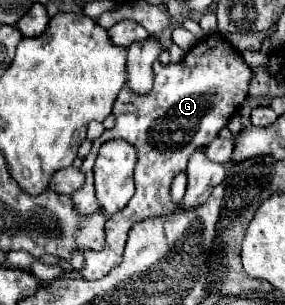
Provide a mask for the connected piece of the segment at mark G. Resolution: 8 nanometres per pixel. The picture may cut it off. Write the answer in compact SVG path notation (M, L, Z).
M210 34L202 38L180 62L168 66L154 62L154 86L148 94L136 94L130 90L128 84L124 84L112 110L112 114L116 116L116 126L112 130L104 130L102 136L92 142L92 150L80 166L86 180L82 188L70 194L70 198L74 202L74 210L80 216L90 216L98 210L92 184L92 168L98 156L98 148L102 146L102 142L112 138L122 138L136 148L138 154L138 162L134 168L136 194L118 214L106 220L104 248L84 252L86 262L80 274L86 280L98 280L106 276L112 268L116 268L122 262L128 230L136 222L146 220L150 216L166 216L174 212L176 204L170 200L172 178L186 170L188 158L196 148L206 146L210 140L218 136L220 128L228 124L230 116L248 96L250 76L252 76L250 66L230 46L230 42L224 36Z

